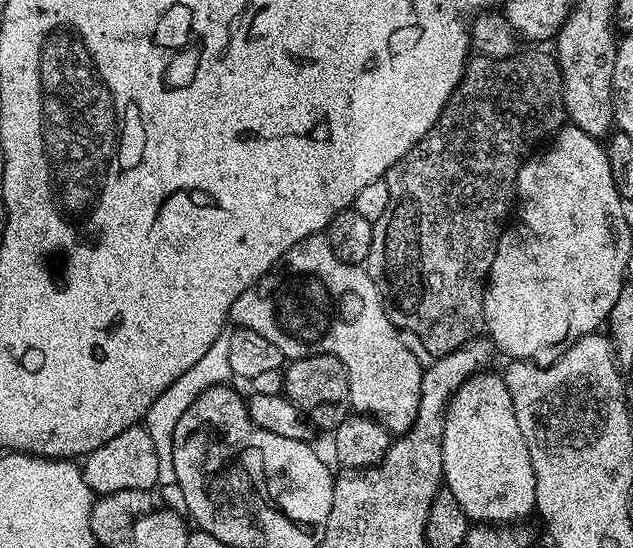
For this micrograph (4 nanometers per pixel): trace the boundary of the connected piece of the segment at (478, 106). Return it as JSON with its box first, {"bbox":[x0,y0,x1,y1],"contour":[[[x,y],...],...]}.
{"bbox":[365,52,564,356],"contour":[[[519,52],[510,58],[487,58],[483,54],[468,57],[467,67],[463,69],[461,80],[455,91],[449,96],[449,100],[445,104],[441,116],[433,124],[433,128],[429,128],[427,135],[386,172],[385,177],[389,184],[389,208],[385,208],[385,216],[381,216],[381,220],[373,223],[373,244],[369,248],[365,269],[381,296],[389,320],[400,331],[416,334],[421,340],[421,344],[425,344],[425,348],[429,348],[429,352],[433,356],[452,354],[454,350],[461,349],[466,342],[480,337],[481,331],[484,329],[483,293],[487,290],[487,274],[491,271],[499,238],[503,235],[509,222],[507,213],[510,210],[512,213],[513,203],[516,201],[517,172],[532,151],[536,149],[534,146],[543,137],[546,139],[548,136],[554,135],[564,125],[563,72],[559,69],[558,61],[550,53],[547,54],[522,54]]]}

